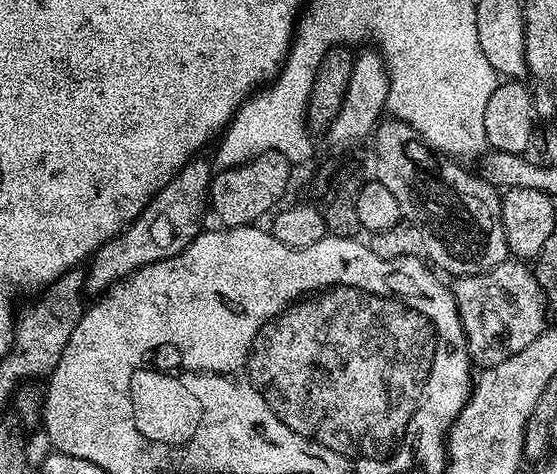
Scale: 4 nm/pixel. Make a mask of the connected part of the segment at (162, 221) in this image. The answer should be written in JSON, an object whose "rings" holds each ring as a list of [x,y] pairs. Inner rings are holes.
{"rings":[[[203,158],[188,160],[186,166],[176,174],[175,178],[170,180],[155,196],[152,196],[148,204],[143,205],[143,212],[134,222],[127,225],[118,236],[102,244],[99,251],[90,257],[89,265],[91,266],[88,269],[86,267],[85,270],[85,288],[88,293],[102,294],[111,287],[114,281],[124,280],[126,276],[133,275],[137,269],[181,254],[181,250],[185,250],[185,246],[189,246],[189,242],[199,235],[204,227],[203,211],[206,213],[209,208],[209,189],[213,175],[212,161],[199,159]]]}

